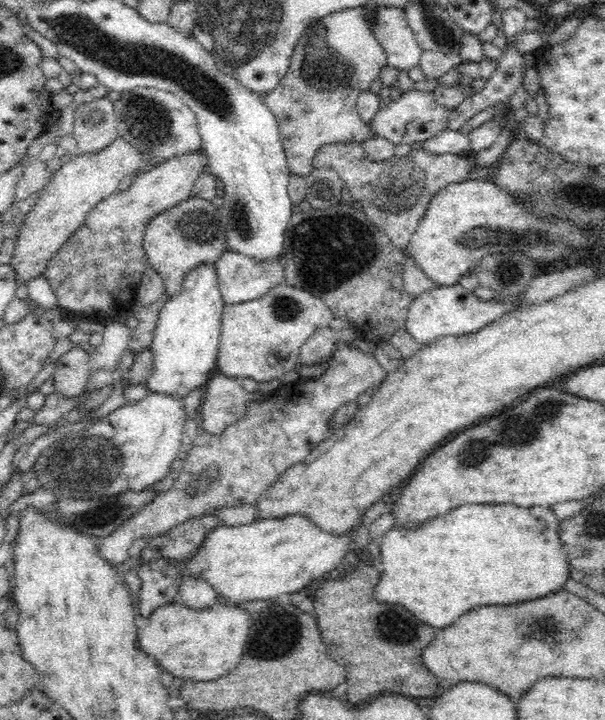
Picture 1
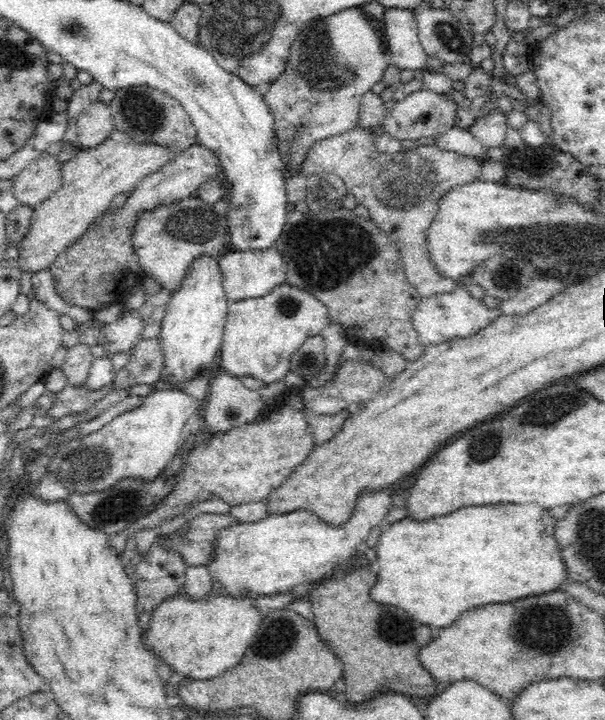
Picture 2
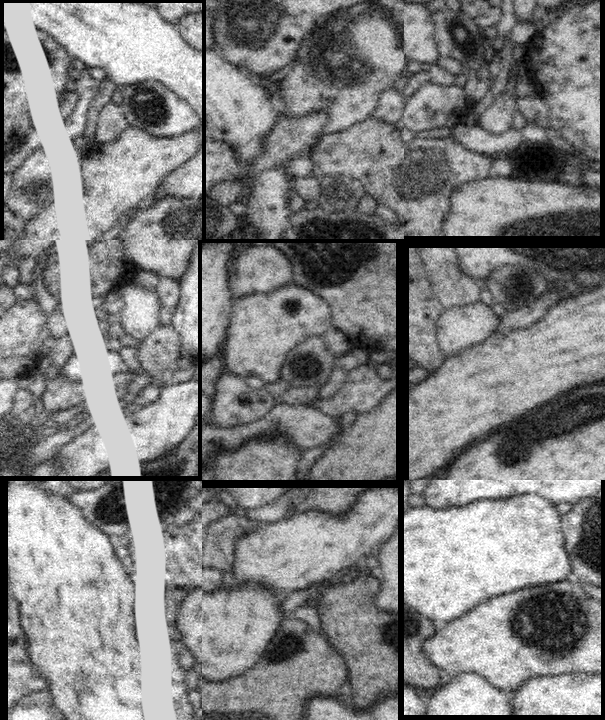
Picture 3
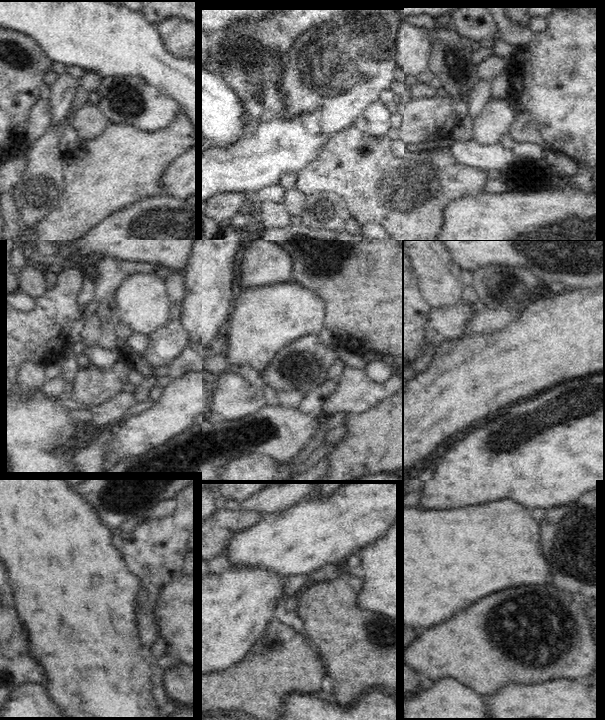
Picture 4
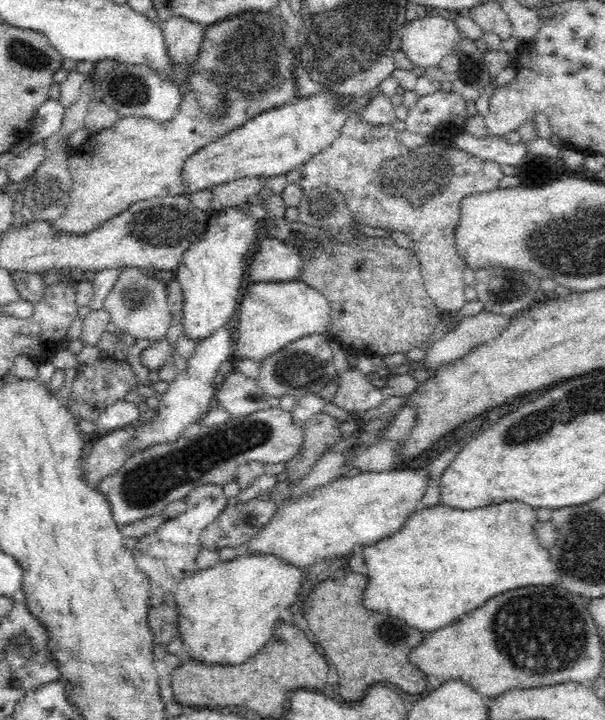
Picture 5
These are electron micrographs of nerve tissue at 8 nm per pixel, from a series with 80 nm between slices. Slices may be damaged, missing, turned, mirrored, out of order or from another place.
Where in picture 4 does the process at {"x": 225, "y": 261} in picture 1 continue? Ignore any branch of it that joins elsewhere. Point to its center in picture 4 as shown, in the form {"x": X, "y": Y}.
{"x": 265, "y": 263}

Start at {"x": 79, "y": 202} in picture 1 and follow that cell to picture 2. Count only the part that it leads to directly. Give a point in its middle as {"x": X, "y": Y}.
{"x": 92, "y": 178}

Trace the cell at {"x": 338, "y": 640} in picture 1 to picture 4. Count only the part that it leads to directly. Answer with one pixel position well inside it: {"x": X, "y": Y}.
{"x": 362, "y": 651}

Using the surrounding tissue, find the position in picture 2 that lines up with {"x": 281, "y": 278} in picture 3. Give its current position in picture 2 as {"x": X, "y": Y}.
{"x": 280, "y": 277}

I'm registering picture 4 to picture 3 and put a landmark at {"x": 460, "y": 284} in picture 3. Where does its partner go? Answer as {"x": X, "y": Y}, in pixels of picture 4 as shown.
{"x": 443, "y": 279}

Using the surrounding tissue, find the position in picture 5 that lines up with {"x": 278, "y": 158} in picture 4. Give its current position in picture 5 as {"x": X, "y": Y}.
{"x": 278, "y": 149}

